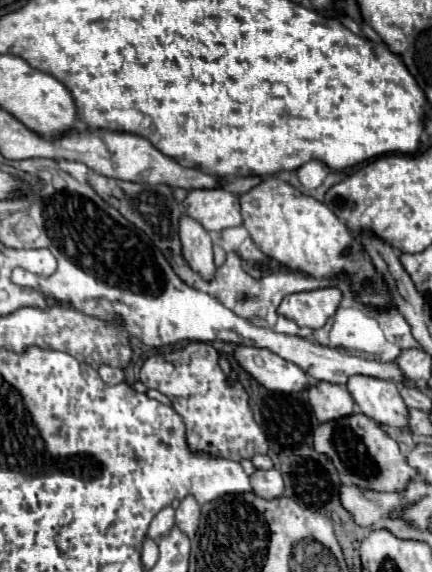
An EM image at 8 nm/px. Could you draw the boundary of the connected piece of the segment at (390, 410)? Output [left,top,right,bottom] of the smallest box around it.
[347,375,409,427]

